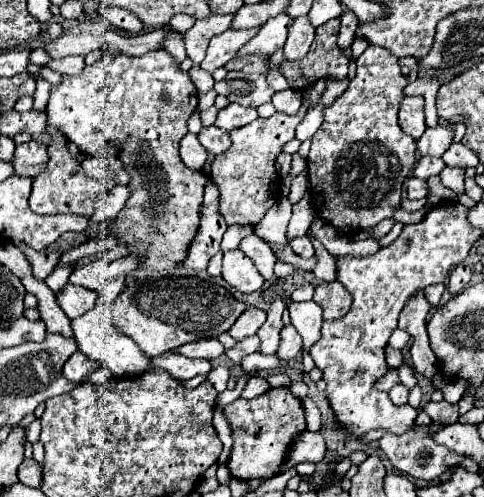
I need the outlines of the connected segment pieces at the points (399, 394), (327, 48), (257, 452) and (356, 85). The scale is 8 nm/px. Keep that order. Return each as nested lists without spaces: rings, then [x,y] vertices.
[[[396,383],[390,391],[388,391],[390,399],[396,403],[396,405],[402,405],[408,401],[408,389],[402,385],[402,383]]]
[[[330,19],[316,29],[314,43],[308,55],[302,61],[290,63],[284,61],[282,73],[292,89],[304,90],[309,87],[300,87],[300,81],[318,81],[336,77],[336,81],[344,81],[348,77],[348,57],[338,49],[336,35],[338,35],[340,19]]]
[[[288,387],[268,389],[254,399],[240,397],[224,407],[224,415],[230,423],[234,441],[228,457],[228,471],[242,481],[272,477],[272,473],[276,473],[286,461],[292,443],[306,431],[302,401],[294,397]]]
[[[370,45],[358,59],[356,79],[350,81],[348,89],[334,99],[332,105],[324,107],[324,123],[312,137],[312,149],[308,155],[308,179],[310,197],[320,219],[334,225],[338,231],[358,231],[378,225],[382,219],[394,217],[400,209],[402,183],[416,163],[416,143],[398,125],[398,107],[402,103],[404,87],[410,83],[408,75],[402,73],[398,59],[384,47]]]

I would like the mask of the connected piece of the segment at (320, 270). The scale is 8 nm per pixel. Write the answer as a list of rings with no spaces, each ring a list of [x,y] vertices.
[[[308,233],[308,237],[312,239],[312,243],[314,243],[314,249],[316,249],[316,255],[318,255],[318,265],[316,265],[316,269],[314,269],[314,275],[318,277],[318,279],[322,279],[322,281],[334,281],[336,279],[336,265],[334,265],[334,259],[332,259],[332,255]]]

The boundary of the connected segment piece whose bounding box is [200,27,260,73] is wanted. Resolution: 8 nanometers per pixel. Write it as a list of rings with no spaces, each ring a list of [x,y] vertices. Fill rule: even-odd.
[[[259,27],[240,29],[240,31],[228,29],[228,31],[212,37],[212,41],[208,45],[208,53],[206,53],[204,61],[200,63],[200,67],[208,73],[214,73],[218,67],[226,65],[236,55],[236,51],[244,43],[248,43],[258,33],[259,29]]]

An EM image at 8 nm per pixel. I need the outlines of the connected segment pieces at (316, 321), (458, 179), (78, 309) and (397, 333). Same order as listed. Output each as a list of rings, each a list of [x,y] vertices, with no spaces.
[[[314,301],[306,303],[292,303],[288,307],[292,325],[298,329],[298,333],[304,339],[304,351],[308,351],[318,339],[322,339],[322,307]]]
[[[444,167],[444,171],[440,173],[442,185],[452,189],[454,193],[462,195],[464,193],[464,169],[458,167]]]
[[[68,283],[56,299],[62,311],[68,315],[68,319],[76,319],[76,317],[82,317],[86,311],[90,311],[90,307],[94,307],[98,293]]]
[[[397,328],[391,335],[388,344],[394,349],[402,350],[406,346],[409,339],[410,335],[406,331]]]

